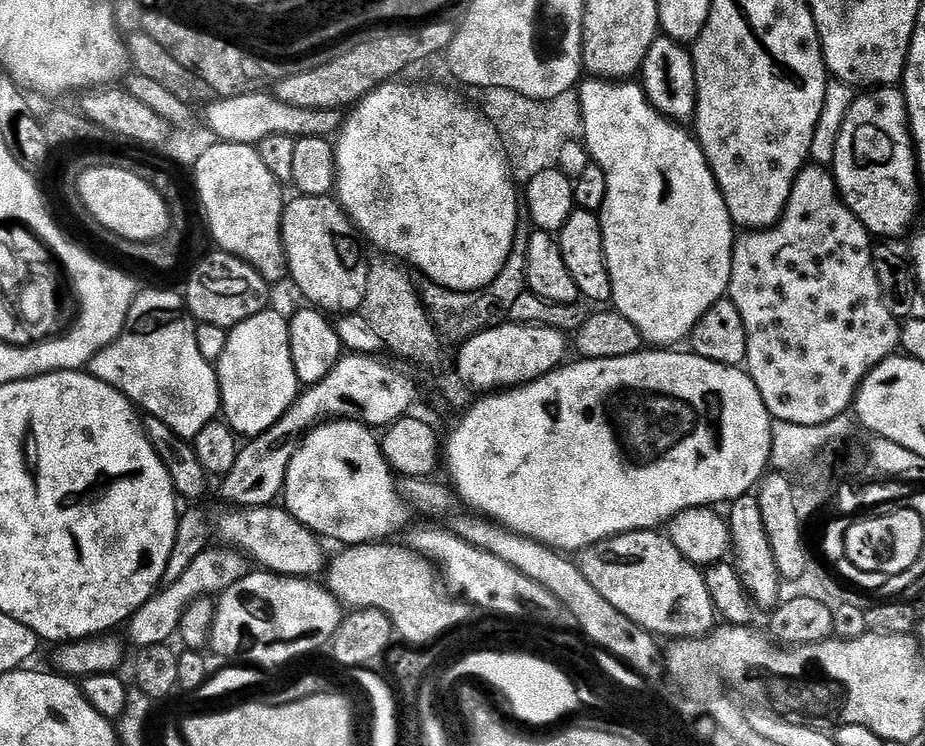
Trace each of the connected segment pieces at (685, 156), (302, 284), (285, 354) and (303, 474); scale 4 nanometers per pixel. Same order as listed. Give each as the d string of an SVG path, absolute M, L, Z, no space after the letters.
M588 78L579 85L580 113L582 114L582 143L588 150L591 163L596 164L606 174L606 202L598 213L602 226L604 257L612 283L611 307L630 318L637 330L644 335L645 341L652 346L676 346L679 340L687 341L692 327L700 321L702 314L714 306L714 302L725 299L728 294L730 270L732 269L732 246L734 243L734 225L726 202L720 193L718 182L710 170L704 151L691 131L683 132L679 123L673 122L660 113L648 100L643 87L634 82L617 82L615 79Z
M331 195L301 196L289 199L284 206L282 218L282 238L284 239L284 258L288 262L288 276L296 283L296 288L305 296L309 305L333 314L356 314L364 307L366 282L369 265L364 264L364 252L360 249L358 233L344 209Z
M265 310L254 314L254 318L246 318L246 322L231 329L226 338L226 350L222 350L222 358L215 365L216 377L220 380L223 419L228 428L240 438L251 438L270 430L270 426L274 426L274 422L278 422L278 418L282 418L282 414L290 410L290 406L302 391L300 379L294 370L294 358L290 354L289 317L272 311Z
M330 420L313 428L297 444L294 458L290 458L282 504L299 524L325 541L337 540L340 546L370 544L391 537L388 535L396 526L398 497L394 473L388 467L377 433L367 424L360 424L356 420Z

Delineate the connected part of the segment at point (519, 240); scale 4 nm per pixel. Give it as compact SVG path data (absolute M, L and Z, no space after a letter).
M524 226L517 227L514 246L510 250L510 258L506 258L506 266L502 266L502 274L498 274L498 278L494 278L494 282L490 282L485 288L479 288L477 292L459 292L443 288L442 285L436 284L432 280L424 280L419 285L420 301L428 311L428 317L434 330L445 345L465 344L467 340L474 338L479 332L495 328L497 324L503 324L508 320L510 306L514 306L518 294L522 294L526 290L528 282L526 254L528 253L530 232L527 227L525 228Z

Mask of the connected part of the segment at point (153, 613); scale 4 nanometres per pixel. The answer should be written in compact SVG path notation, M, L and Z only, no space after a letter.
M212 546L202 554L198 554L198 558L194 558L194 562L186 566L186 574L182 574L178 582L164 584L132 615L132 619L127 621L128 636L136 643L135 647L142 649L146 646L168 644L171 636L173 639L179 633L180 619L188 609L188 604L200 596L215 597L225 592L230 586L234 586L234 582L238 582L246 574L244 564L246 565L245 557L223 546Z

